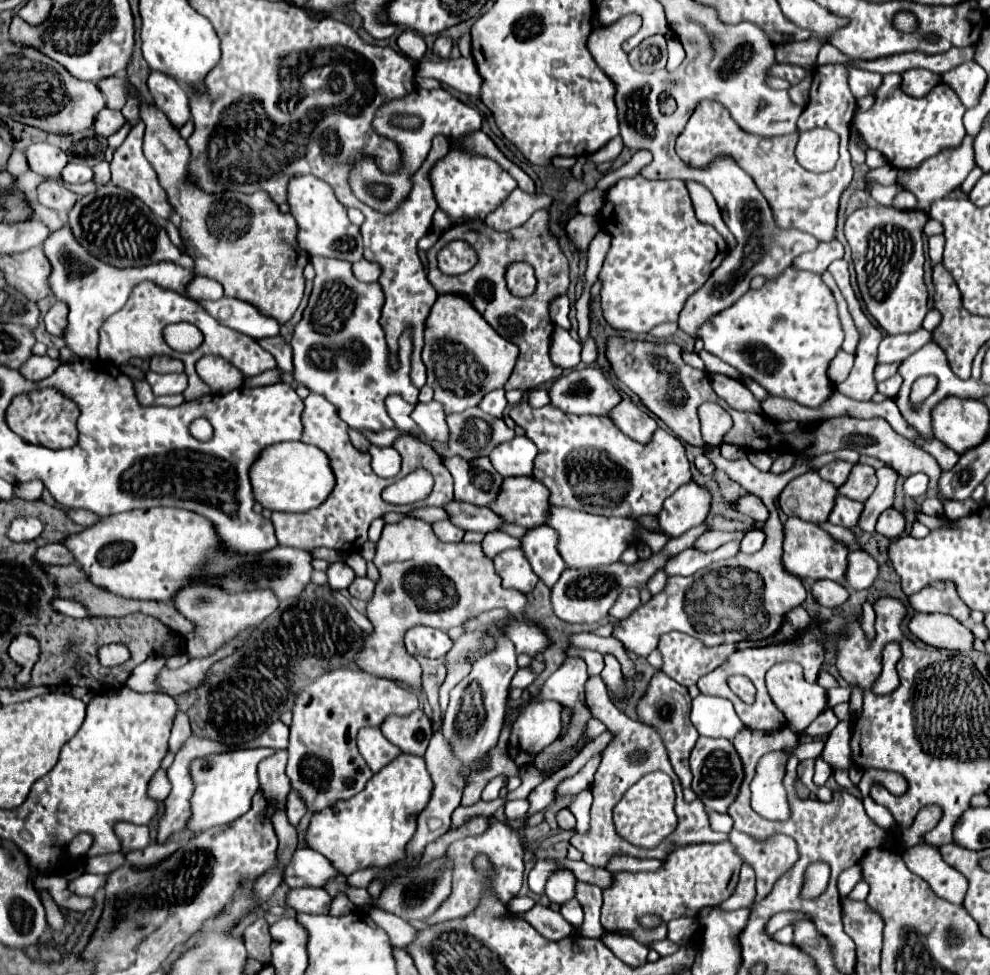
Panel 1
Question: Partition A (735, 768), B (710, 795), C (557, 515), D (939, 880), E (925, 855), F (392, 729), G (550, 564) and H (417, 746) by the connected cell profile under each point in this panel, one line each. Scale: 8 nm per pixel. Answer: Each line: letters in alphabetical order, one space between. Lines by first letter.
A B
C
D E
F H
G

